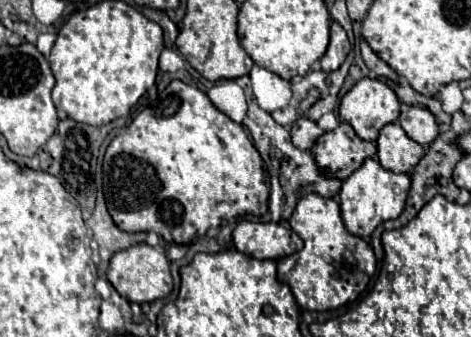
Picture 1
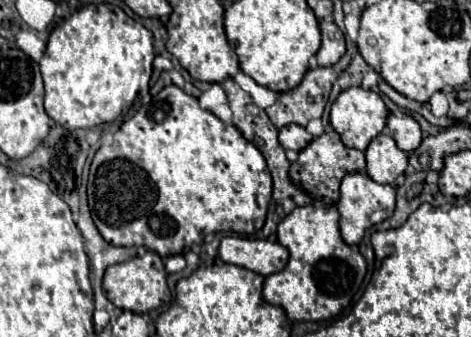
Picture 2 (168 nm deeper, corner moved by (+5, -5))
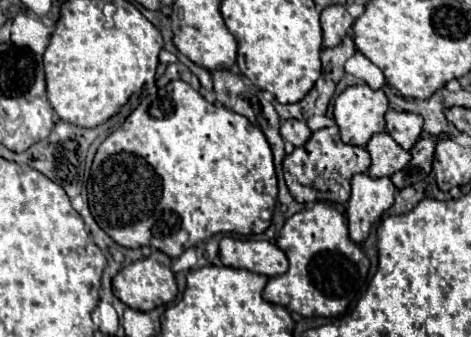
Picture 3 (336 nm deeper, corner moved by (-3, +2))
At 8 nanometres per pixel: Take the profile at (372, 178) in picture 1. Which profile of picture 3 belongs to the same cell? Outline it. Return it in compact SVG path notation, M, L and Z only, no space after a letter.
M368 174L352 176L352 196L348 200L348 230L356 244L362 244L374 222L394 204L396 186L390 178L372 178Z

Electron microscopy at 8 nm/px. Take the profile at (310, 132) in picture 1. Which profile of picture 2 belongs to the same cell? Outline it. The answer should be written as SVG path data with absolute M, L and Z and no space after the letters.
M288 125L288 127L280 129L278 139L280 139L280 145L284 149L302 151L312 141L312 135L304 127L300 127L300 125Z

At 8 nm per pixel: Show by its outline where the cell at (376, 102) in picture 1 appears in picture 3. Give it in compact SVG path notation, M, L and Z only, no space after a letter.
M368 84L346 88L334 100L334 120L340 128L342 142L366 146L374 134L386 130L386 110L388 98L382 90L372 90Z

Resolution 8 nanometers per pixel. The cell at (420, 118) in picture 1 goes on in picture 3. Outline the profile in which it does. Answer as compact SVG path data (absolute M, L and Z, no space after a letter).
M392 108L386 112L388 134L406 150L410 150L412 144L416 144L416 140L420 138L422 124L424 124L424 120L420 120L420 116L412 114L412 112L398 112Z

